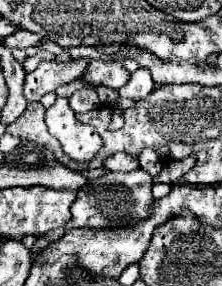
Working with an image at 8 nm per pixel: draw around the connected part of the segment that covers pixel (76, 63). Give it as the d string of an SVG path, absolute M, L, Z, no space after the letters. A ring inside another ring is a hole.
M72 58L68 62L40 62L34 72L26 74L24 96L28 102L38 102L44 94L54 92L58 86L80 78L88 70L88 58Z

